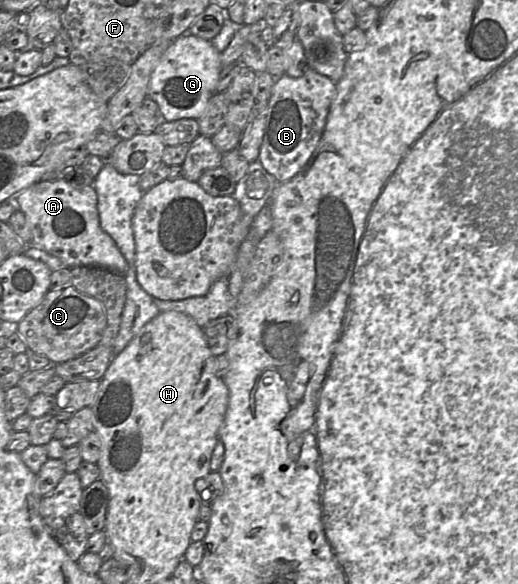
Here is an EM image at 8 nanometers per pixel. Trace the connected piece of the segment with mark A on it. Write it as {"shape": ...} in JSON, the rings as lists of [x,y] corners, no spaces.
{"shape":[[[64,179],[40,180],[17,194],[16,208],[26,216],[32,244],[60,259],[66,267],[101,267],[126,273],[126,259],[101,227],[93,185],[73,185]]]}

